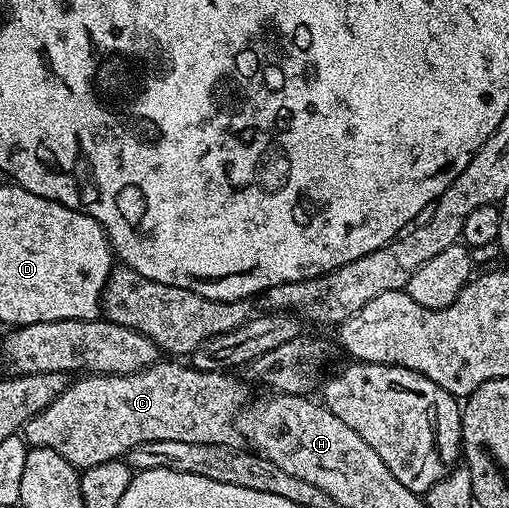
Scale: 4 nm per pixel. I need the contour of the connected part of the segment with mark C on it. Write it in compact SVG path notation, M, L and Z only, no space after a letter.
M159 362L148 368L141 368L127 376L103 376L86 374L75 382L67 383L63 392L40 414L36 414L24 426L27 445L35 448L56 450L68 463L79 470L100 466L100 462L117 460L130 449L146 442L167 440L168 442L208 442L209 444L230 444L230 435L236 432L236 417L247 403L247 385L229 371L201 372L199 368L182 362Z

